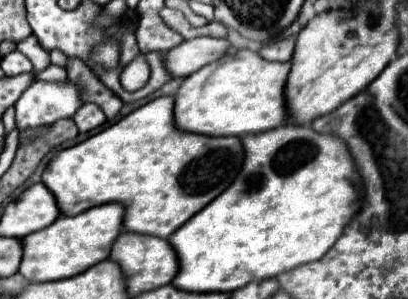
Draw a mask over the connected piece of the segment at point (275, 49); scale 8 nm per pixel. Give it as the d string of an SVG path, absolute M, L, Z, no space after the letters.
M289 37L289 39L281 39L281 41L273 41L269 45L263 45L263 49L259 51L259 55L267 61L289 61L291 55L293 55L293 45L295 45L295 39Z

